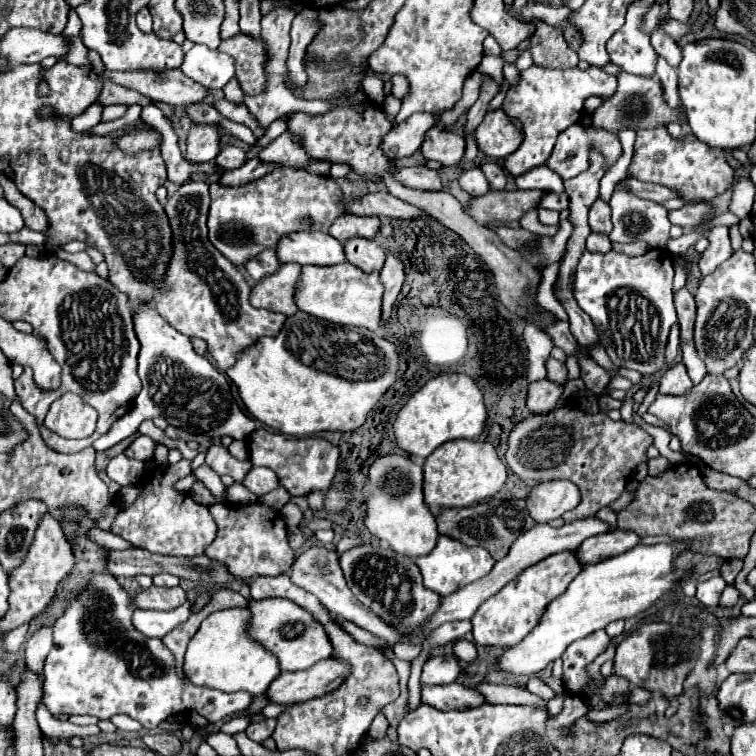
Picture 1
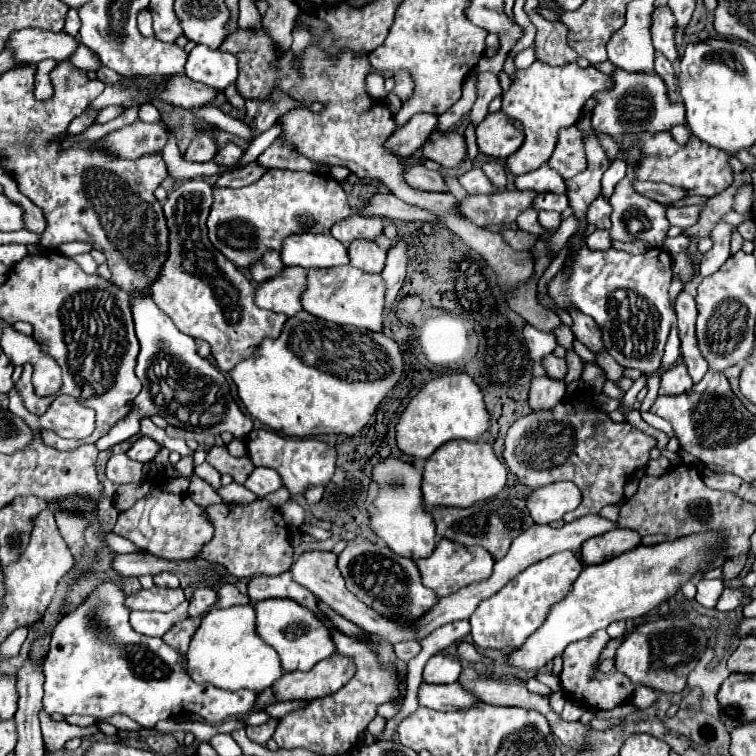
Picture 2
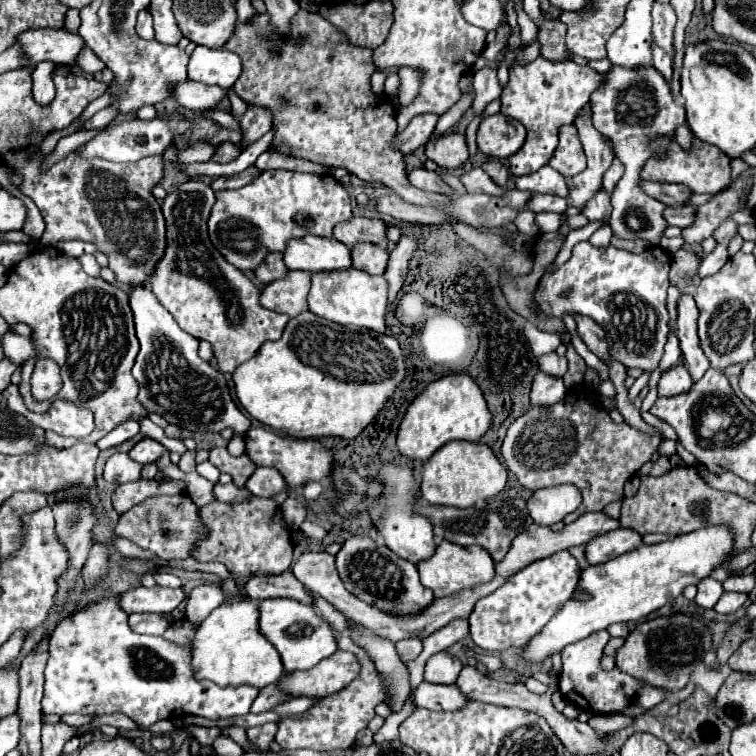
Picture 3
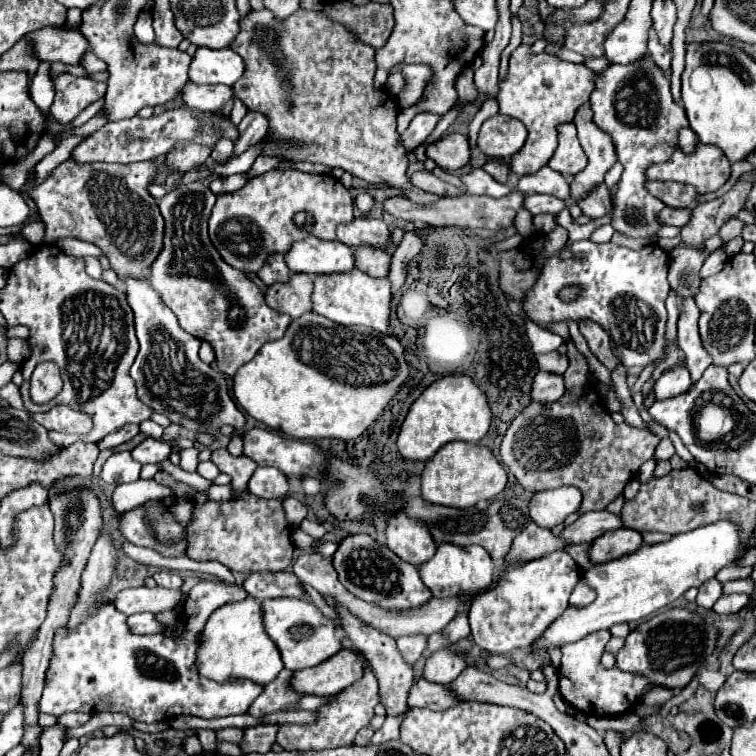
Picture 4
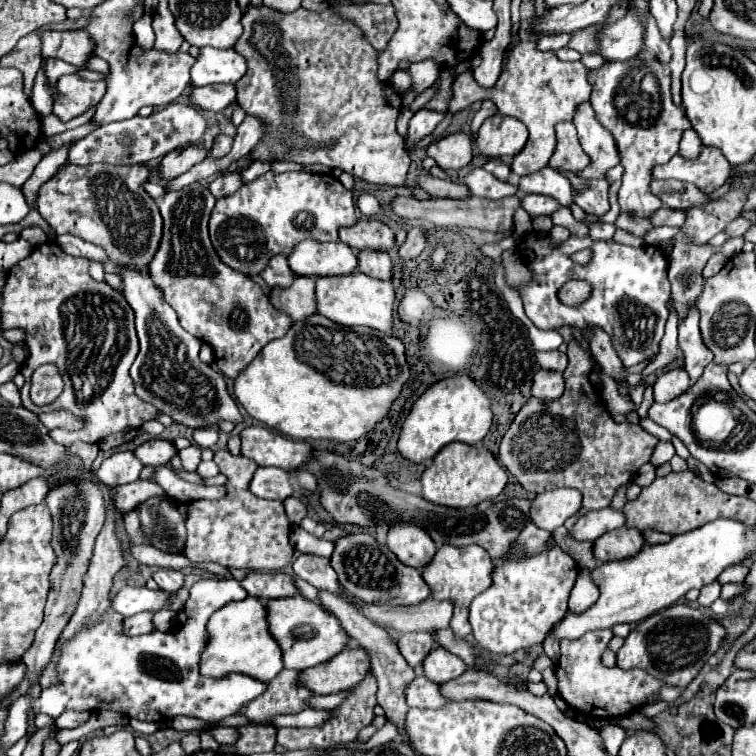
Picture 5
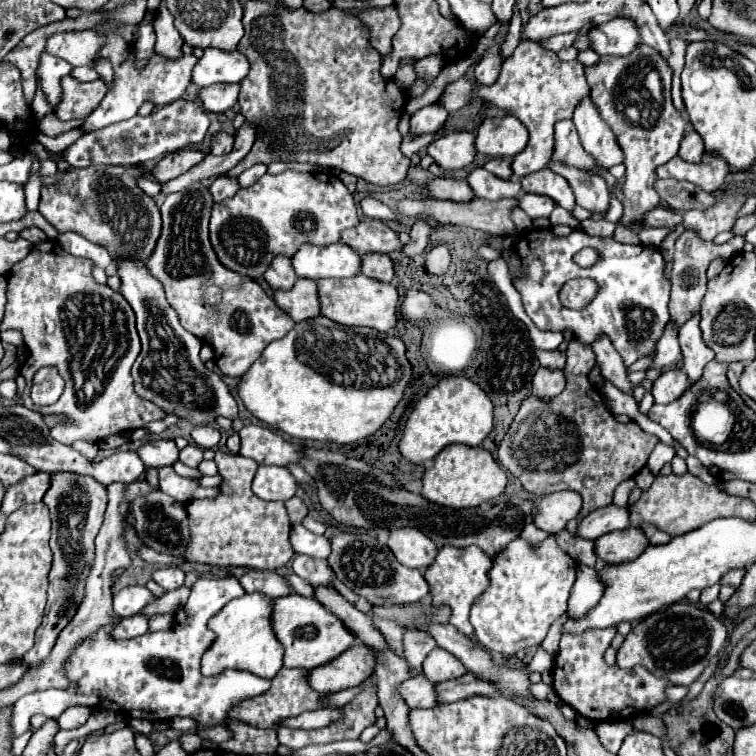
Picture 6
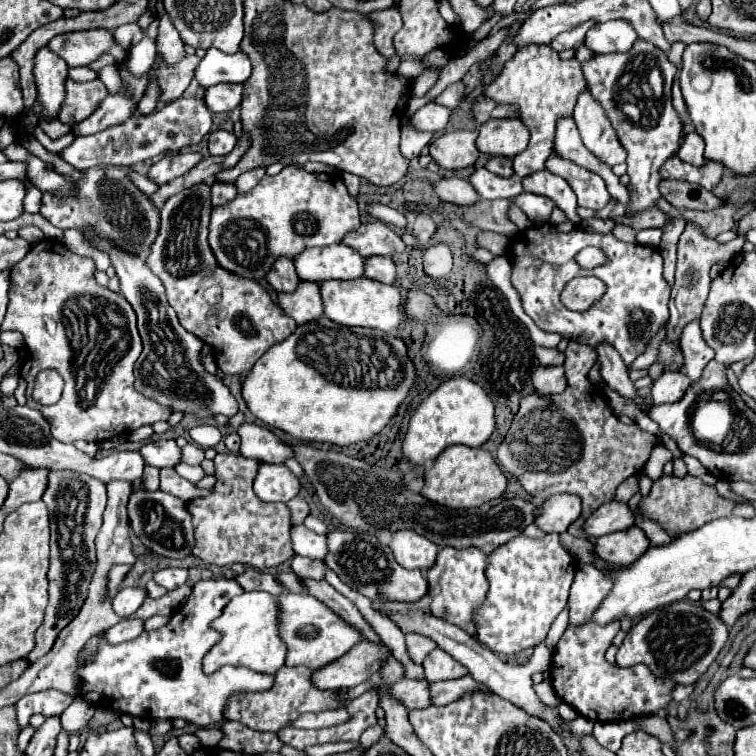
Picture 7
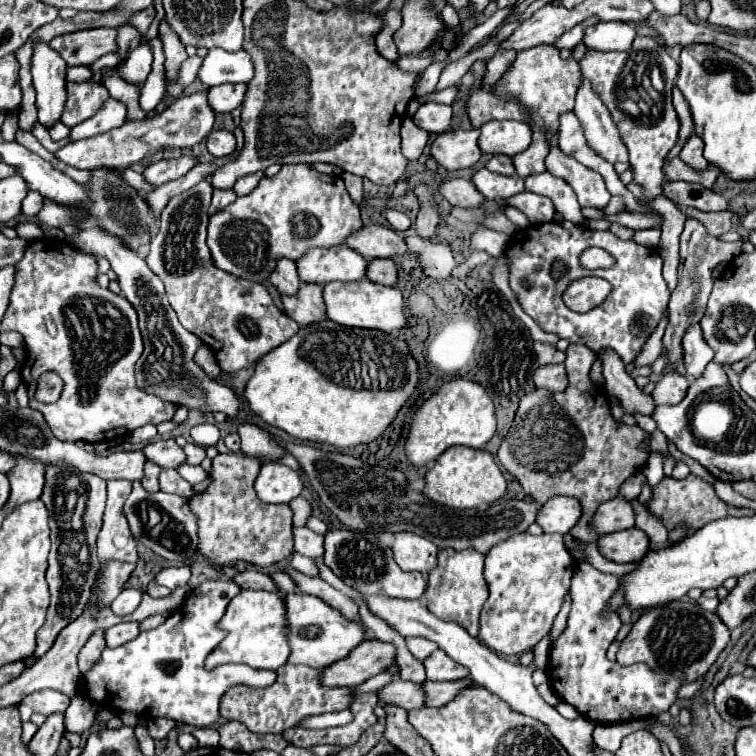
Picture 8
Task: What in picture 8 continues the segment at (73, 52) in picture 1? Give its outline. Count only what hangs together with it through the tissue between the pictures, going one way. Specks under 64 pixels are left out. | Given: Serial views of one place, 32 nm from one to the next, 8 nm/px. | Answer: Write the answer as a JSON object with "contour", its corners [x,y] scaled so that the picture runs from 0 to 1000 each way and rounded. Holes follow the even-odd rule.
{"contour":[[[143,98],[143,101],[138,103],[138,114],[143,116],[143,122],[146,122],[146,127],[148,127],[151,132],[167,138],[167,143],[169,143],[167,161],[169,161],[169,159],[190,159],[190,156],[193,156],[193,148],[185,143],[185,135],[183,135],[185,122],[183,122],[180,114],[164,108],[164,106],[161,106],[159,101],[153,101],[153,98],[148,98],[148,101]]]}

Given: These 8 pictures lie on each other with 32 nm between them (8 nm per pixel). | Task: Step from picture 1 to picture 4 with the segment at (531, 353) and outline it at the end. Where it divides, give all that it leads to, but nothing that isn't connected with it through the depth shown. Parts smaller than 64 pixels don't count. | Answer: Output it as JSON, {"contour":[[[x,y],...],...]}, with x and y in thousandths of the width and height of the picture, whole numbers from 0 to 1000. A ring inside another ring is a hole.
{"contour":[[[694,423],[694,437],[698,442],[698,450],[704,455],[704,463],[709,468],[717,468],[717,466],[730,466],[730,463],[738,463],[738,458],[746,452],[738,442],[728,439],[728,437],[720,437],[720,434],[712,434],[702,423]]]}

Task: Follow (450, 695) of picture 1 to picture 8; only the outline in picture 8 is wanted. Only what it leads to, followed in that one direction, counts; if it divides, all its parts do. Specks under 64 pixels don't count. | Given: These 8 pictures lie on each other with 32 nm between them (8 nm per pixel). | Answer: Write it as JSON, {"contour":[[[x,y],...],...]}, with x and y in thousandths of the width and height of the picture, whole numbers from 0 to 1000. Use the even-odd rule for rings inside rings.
{"contour":[[[532,897],[503,910],[497,915],[497,921],[508,934],[526,934],[534,939],[548,939],[548,937],[561,934],[561,915],[558,915],[556,905],[537,902]]]}

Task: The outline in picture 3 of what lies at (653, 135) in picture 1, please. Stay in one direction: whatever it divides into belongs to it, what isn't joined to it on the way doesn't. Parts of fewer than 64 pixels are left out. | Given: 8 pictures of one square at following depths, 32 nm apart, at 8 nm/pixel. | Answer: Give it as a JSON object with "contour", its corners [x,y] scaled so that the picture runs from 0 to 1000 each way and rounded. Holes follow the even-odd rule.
{"contour":[[[884,183],[868,185],[865,193],[870,193],[870,198],[876,198],[884,209],[857,212],[854,220],[852,220],[852,225],[849,225],[849,235],[852,238],[907,243],[921,257],[950,257],[958,246],[966,243],[966,209],[958,206],[958,201],[952,201],[950,196],[942,196],[939,190],[931,190],[931,188],[921,185],[921,183],[918,183],[915,196],[910,201],[902,198],[894,188],[884,185]]]}

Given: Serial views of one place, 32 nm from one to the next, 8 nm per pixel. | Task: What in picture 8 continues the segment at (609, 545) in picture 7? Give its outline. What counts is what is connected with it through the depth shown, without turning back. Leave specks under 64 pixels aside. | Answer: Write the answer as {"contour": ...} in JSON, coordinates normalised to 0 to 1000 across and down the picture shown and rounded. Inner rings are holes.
{"contour":[[[833,698],[833,701],[799,706],[791,714],[791,722],[802,738],[828,746],[828,743],[847,743],[860,728],[860,714],[852,701]]]}

